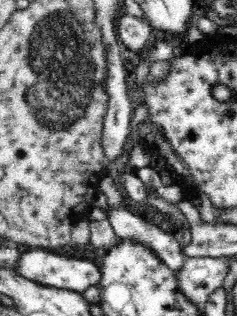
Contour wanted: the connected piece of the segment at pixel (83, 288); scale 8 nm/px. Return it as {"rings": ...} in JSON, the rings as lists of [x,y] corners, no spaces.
{"rings":[[[32,249],[25,252],[23,261],[19,263],[17,269],[23,277],[30,281],[42,284],[43,286],[55,287],[65,291],[73,291],[77,295],[84,296],[91,287],[100,287],[103,283],[103,272],[99,265],[91,259],[83,259],[79,257],[64,257],[51,252],[49,249]]]}

